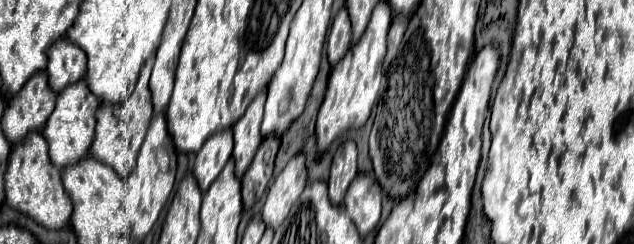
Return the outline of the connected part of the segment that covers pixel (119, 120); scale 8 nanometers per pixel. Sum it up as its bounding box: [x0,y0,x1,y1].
[91,60,153,180]

